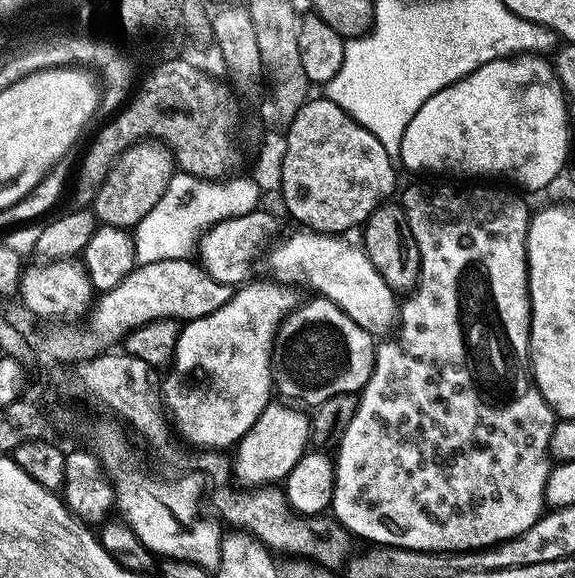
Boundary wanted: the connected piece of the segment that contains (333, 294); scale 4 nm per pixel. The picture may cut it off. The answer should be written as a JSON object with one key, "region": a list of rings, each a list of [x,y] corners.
{"region":[[[299,229],[299,232],[296,233],[296,235],[291,235],[288,237],[287,240],[284,241],[283,244],[280,245],[280,247],[275,247],[271,251],[271,271],[273,274],[276,275],[274,278],[276,280],[282,281],[284,284],[287,285],[295,285],[291,283],[295,283],[299,279],[299,271],[301,274],[303,274],[303,279],[305,282],[308,283],[309,286],[312,287],[315,291],[320,291],[320,296],[322,296],[323,299],[328,299],[329,301],[333,301],[337,306],[339,306],[344,313],[347,314],[350,319],[353,321],[357,321],[357,325],[361,325],[361,329],[365,329],[366,331],[370,331],[372,335],[379,337],[382,336],[384,333],[382,331],[387,331],[390,329],[392,330],[393,324],[396,322],[397,319],[397,295],[396,292],[392,291],[390,287],[387,286],[387,282],[381,277],[381,273],[377,273],[377,269],[373,269],[373,265],[369,261],[369,257],[366,253],[362,251],[358,246],[355,247],[351,243],[346,243],[346,238],[343,237],[336,237],[334,234],[331,233],[316,233],[310,229]]]}

